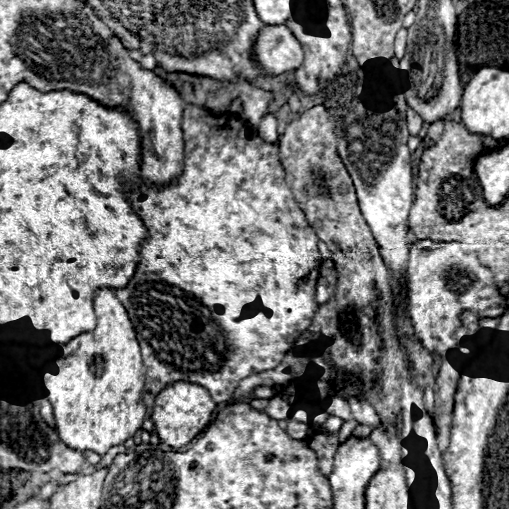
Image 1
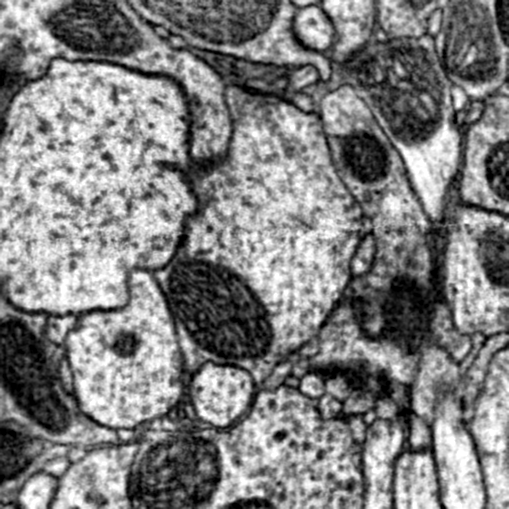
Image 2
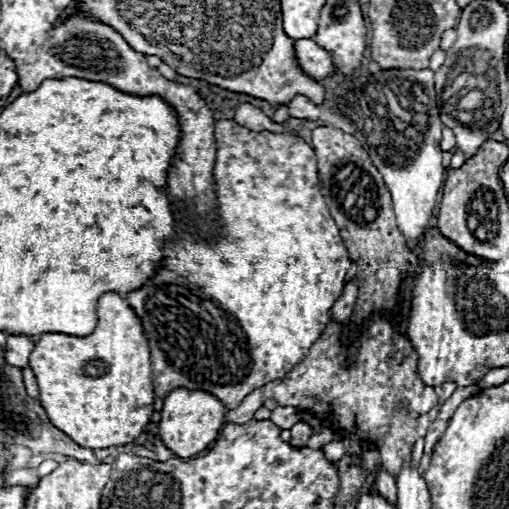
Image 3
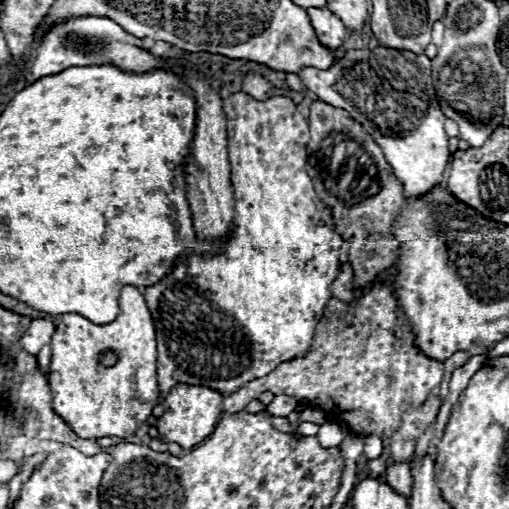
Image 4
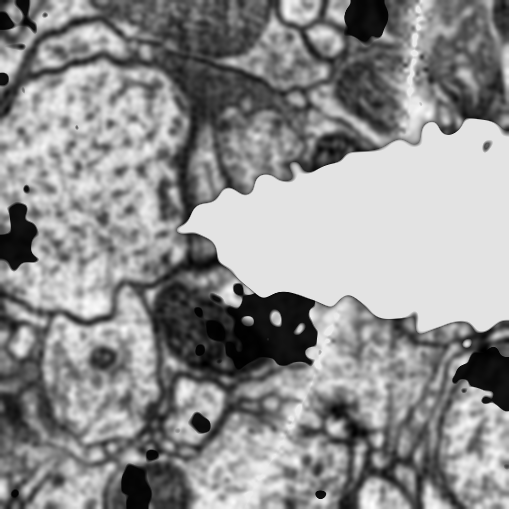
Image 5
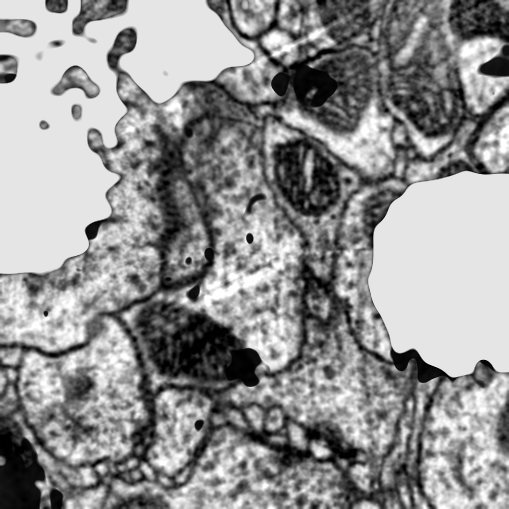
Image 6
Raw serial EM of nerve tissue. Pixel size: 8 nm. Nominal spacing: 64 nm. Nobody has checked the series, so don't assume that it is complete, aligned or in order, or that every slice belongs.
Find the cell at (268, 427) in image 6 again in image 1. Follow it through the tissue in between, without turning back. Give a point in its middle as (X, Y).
(279, 410)

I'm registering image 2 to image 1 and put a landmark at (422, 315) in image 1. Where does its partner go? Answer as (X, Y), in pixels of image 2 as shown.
(463, 303)

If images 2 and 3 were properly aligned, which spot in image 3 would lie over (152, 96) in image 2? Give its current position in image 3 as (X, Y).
(137, 120)

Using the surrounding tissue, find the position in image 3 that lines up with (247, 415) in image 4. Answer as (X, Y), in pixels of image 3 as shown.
(250, 427)

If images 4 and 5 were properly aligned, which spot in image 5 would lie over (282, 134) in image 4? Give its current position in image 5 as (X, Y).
(277, 143)

